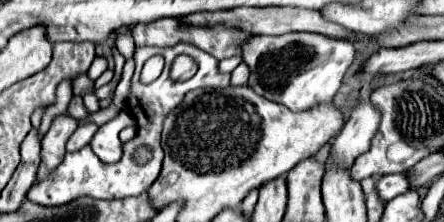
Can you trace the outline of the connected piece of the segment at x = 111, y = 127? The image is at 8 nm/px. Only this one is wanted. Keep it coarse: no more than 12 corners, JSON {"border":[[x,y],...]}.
{"border":[[121,110],[99,128],[91,148],[102,162],[121,159],[119,133],[133,122],[129,110]]}

